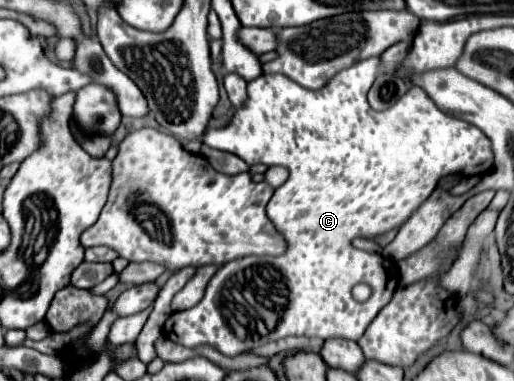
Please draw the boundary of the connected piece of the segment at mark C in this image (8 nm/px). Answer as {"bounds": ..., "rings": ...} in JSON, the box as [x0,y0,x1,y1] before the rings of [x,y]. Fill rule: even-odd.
{"bounds":[165,57,493,357],"rings":[[[369,57],[369,59],[361,59],[357,61],[355,65],[339,71],[323,89],[317,89],[317,91],[311,91],[311,89],[305,89],[301,87],[299,83],[291,81],[289,77],[285,77],[283,73],[269,73],[269,75],[261,75],[253,81],[247,83],[247,101],[235,109],[235,115],[233,119],[225,125],[225,127],[219,127],[219,129],[207,129],[205,135],[203,135],[203,143],[207,147],[213,147],[213,149],[219,149],[219,151],[227,151],[227,153],[233,153],[241,159],[247,161],[247,165],[257,165],[257,163],[263,163],[267,167],[273,167],[273,165],[281,165],[285,169],[289,169],[289,179],[279,187],[275,189],[271,201],[267,203],[267,217],[271,219],[271,223],[275,223],[277,231],[285,237],[287,241],[287,251],[283,255],[277,255],[277,257],[255,257],[255,255],[249,255],[249,257],[243,257],[243,259],[235,259],[235,261],[229,261],[225,263],[223,267],[217,269],[217,273],[211,277],[209,285],[207,285],[207,291],[205,291],[205,297],[191,309],[185,309],[185,311],[179,311],[179,313],[171,313],[167,323],[165,323],[165,335],[183,345],[183,347],[197,347],[197,345],[203,345],[203,343],[209,343],[213,345],[217,351],[221,351],[223,355],[227,357],[235,357],[239,353],[245,353],[245,351],[251,351],[255,347],[261,347],[269,341],[275,341],[275,339],[281,339],[281,337],[287,337],[287,335],[305,335],[305,337],[321,337],[321,339],[331,339],[331,337],[343,337],[343,339],[351,339],[351,341],[359,341],[359,337],[365,333],[365,329],[369,327],[369,323],[375,319],[375,315],[381,311],[383,305],[387,305],[392,299],[392,295],[398,286],[398,278],[389,277],[384,269],[385,264],[382,264],[383,257],[378,253],[372,253],[369,251],[363,251],[363,249],[355,249],[351,245],[351,241],[355,237],[363,237],[363,239],[373,239],[377,235],[383,235],[387,231],[393,231],[393,229],[399,229],[401,225],[405,225],[409,221],[409,217],[431,197],[431,193],[435,191],[439,179],[443,175],[451,175],[451,173],[463,173],[463,175],[485,175],[493,169],[493,149],[491,149],[491,141],[487,139],[487,135],[473,127],[471,123],[467,121],[461,121],[461,119],[455,119],[455,117],[449,117],[445,115],[433,101],[431,97],[421,89],[421,87],[411,87],[405,97],[401,97],[393,107],[389,107],[389,111],[373,111],[367,103],[367,91],[369,87],[373,85],[375,77],[381,73],[381,59],[379,57]],[[355,283],[367,283],[371,287],[371,297],[363,303],[355,301],[353,295],[351,295],[351,289]]]}

